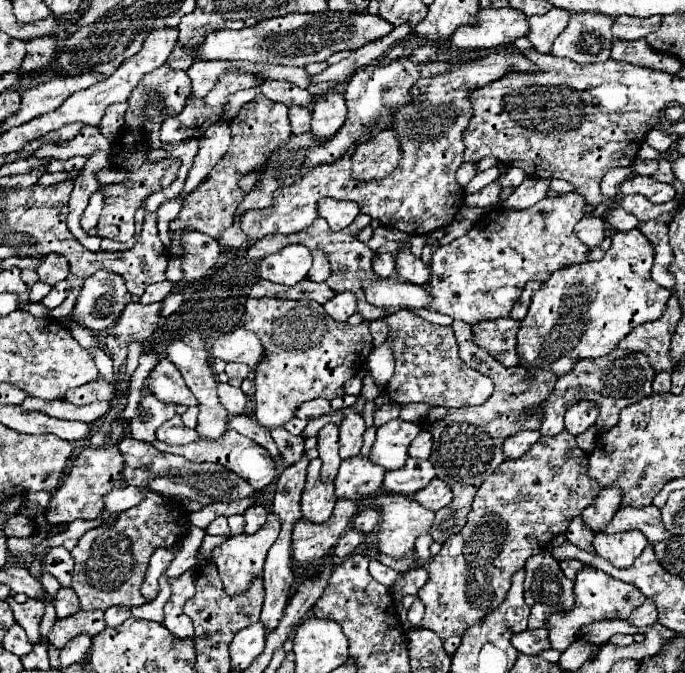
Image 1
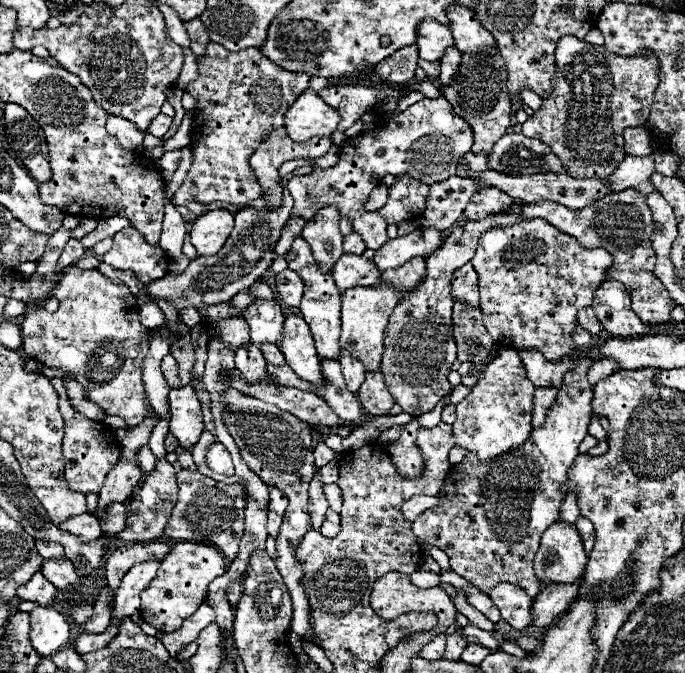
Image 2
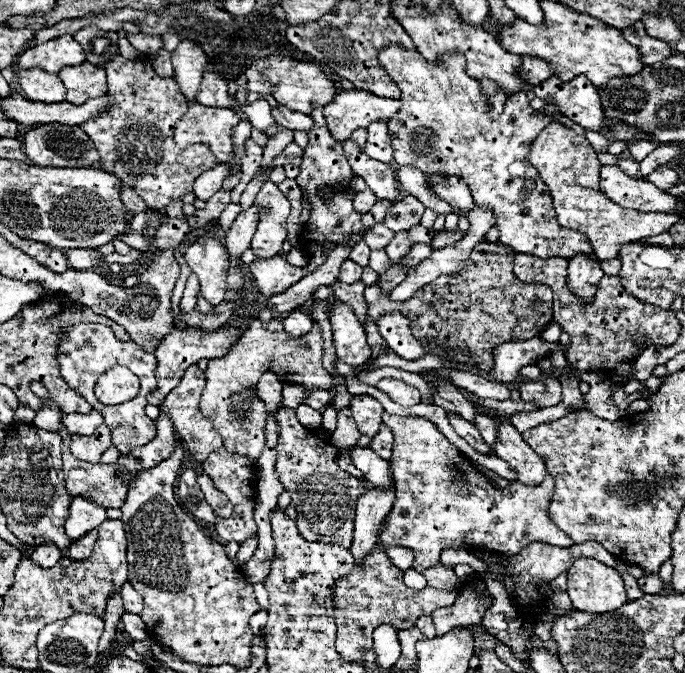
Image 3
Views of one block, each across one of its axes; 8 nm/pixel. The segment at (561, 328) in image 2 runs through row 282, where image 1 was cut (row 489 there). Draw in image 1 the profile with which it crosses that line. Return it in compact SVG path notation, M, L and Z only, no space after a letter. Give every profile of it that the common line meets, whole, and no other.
M566 430L554 436L542 436L540 442L534 444L522 458L504 460L498 470L494 470L494 474L482 482L472 502L466 526L450 540L450 546L448 540L442 544L442 550L432 558L432 562L422 562L416 550L402 558L378 554L378 562L394 568L396 572L408 572L416 560L416 568L424 568L428 572L428 582L420 588L418 594L426 604L426 614L420 626L434 630L442 638L446 652L452 656L460 646L464 630L480 622L486 614L490 614L490 610L496 610L504 602L506 592L510 590L510 578L518 572L518 568L522 568L526 560L536 552L546 550L554 536L564 534L572 518L590 506L598 492L598 482L588 476L588 456L578 448L576 438Z

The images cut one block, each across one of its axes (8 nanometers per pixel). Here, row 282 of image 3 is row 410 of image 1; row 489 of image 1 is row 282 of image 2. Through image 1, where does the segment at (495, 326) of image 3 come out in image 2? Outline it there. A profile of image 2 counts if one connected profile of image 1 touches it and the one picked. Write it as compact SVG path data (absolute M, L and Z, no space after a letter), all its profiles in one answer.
M472 264L460 266L452 276L452 298L478 308L478 274Z

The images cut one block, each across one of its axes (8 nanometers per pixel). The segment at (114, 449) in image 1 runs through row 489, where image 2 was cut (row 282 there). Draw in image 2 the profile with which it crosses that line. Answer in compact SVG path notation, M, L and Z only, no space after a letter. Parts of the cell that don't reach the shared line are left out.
M72 266L58 280L52 294L60 300L60 308L56 312L46 312L44 308L30 310L30 316L24 316L24 322L20 326L22 348L28 354L28 358L34 358L48 368L70 372L82 384L90 402L98 404L108 416L124 418L128 428L140 424L148 410L144 404L142 362L148 354L150 330L138 322L140 306L136 298L130 294L130 290L124 284L114 284L98 270L80 270L76 266Z

